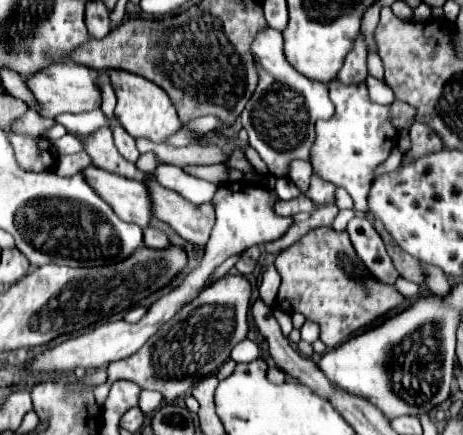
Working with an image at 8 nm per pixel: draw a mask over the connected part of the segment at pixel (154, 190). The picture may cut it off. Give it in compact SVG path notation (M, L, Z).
M154 178L144 182L150 192L152 212L156 218L170 224L184 240L192 244L206 244L214 226L214 204L204 202L200 206L182 198L178 192L160 186Z

